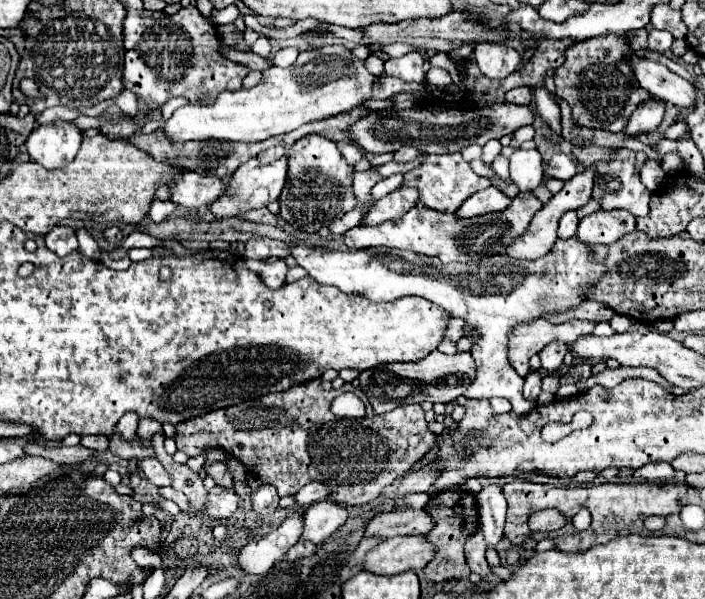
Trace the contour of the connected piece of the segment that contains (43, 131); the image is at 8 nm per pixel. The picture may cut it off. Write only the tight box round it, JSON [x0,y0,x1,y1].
[26,120,82,170]

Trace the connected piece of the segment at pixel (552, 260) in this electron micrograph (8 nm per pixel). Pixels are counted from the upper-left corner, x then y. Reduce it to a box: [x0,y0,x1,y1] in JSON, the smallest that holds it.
[292,238,604,414]

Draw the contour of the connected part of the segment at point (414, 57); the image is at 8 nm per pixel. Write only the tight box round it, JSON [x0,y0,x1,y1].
[386,50,424,82]

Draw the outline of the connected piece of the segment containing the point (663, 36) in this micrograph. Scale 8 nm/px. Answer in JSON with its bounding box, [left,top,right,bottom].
[648,28,674,52]

